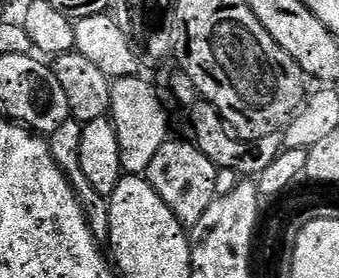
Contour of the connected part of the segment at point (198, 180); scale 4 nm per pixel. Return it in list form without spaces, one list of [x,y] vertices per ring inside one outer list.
[[[168,139],[167,145],[159,151],[157,158],[147,167],[145,179],[153,185],[164,202],[173,210],[185,226],[203,224],[209,206],[217,199],[220,169],[203,153],[198,144],[183,140]]]

